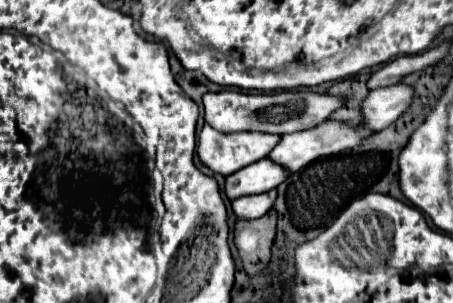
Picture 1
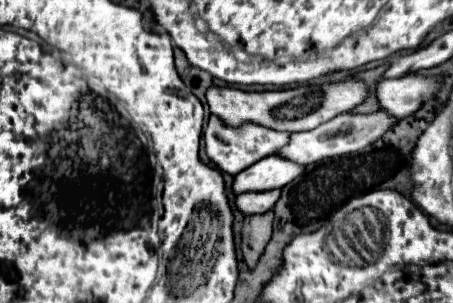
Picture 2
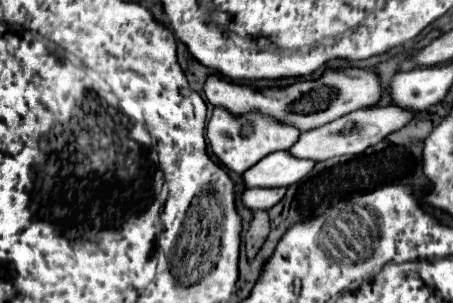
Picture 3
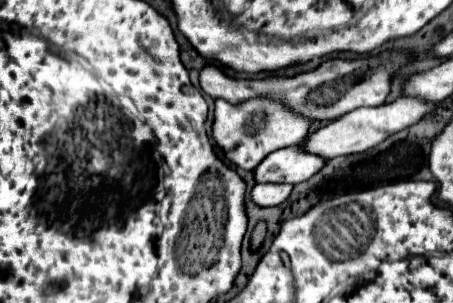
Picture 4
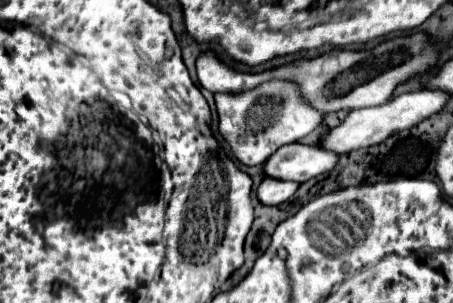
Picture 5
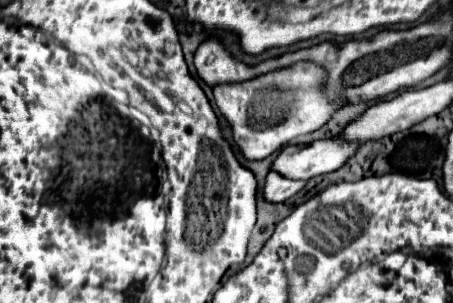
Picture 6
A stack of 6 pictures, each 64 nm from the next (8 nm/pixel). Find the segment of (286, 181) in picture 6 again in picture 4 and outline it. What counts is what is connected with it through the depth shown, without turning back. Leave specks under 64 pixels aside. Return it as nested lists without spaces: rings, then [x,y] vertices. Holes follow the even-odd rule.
[[[256,184],[250,198],[260,208],[270,208],[282,204],[292,192],[292,184]]]

